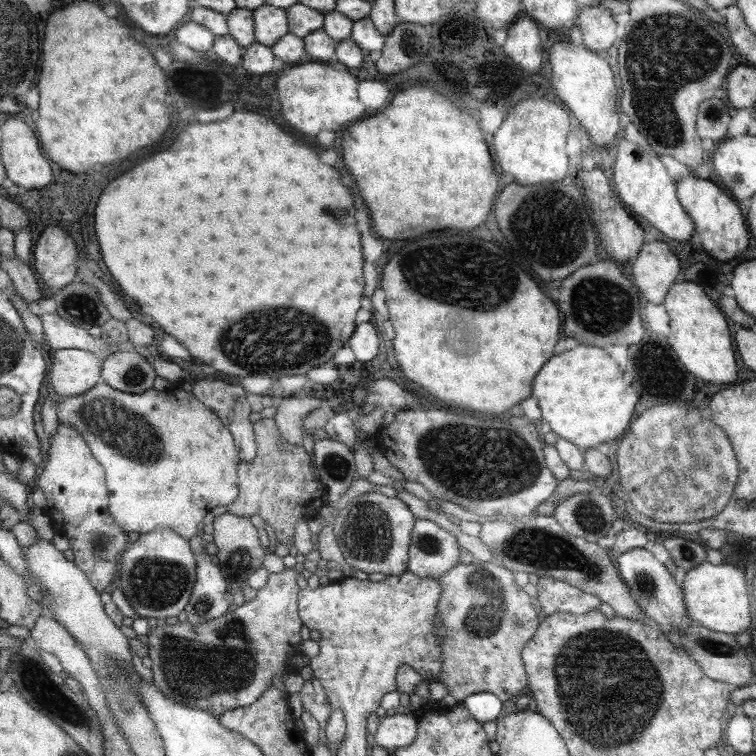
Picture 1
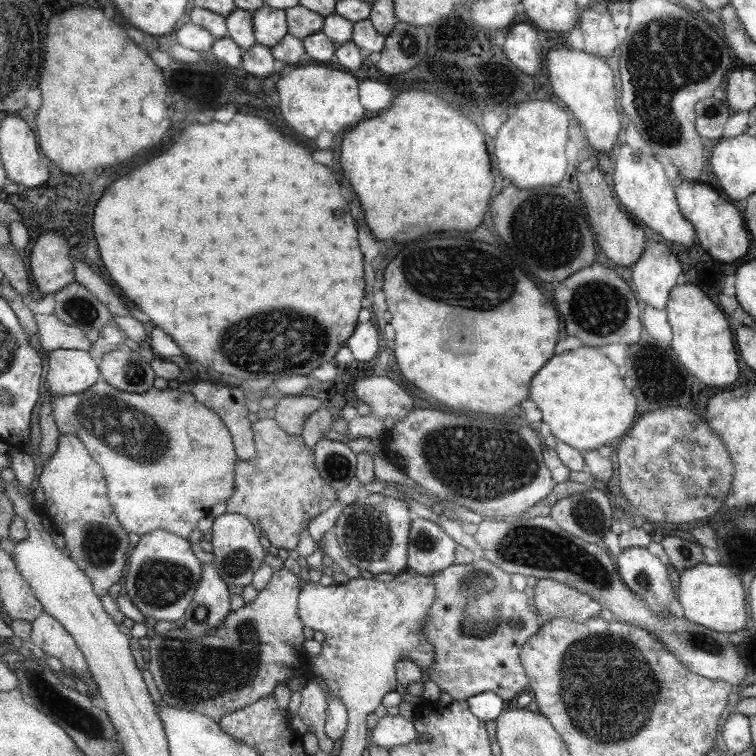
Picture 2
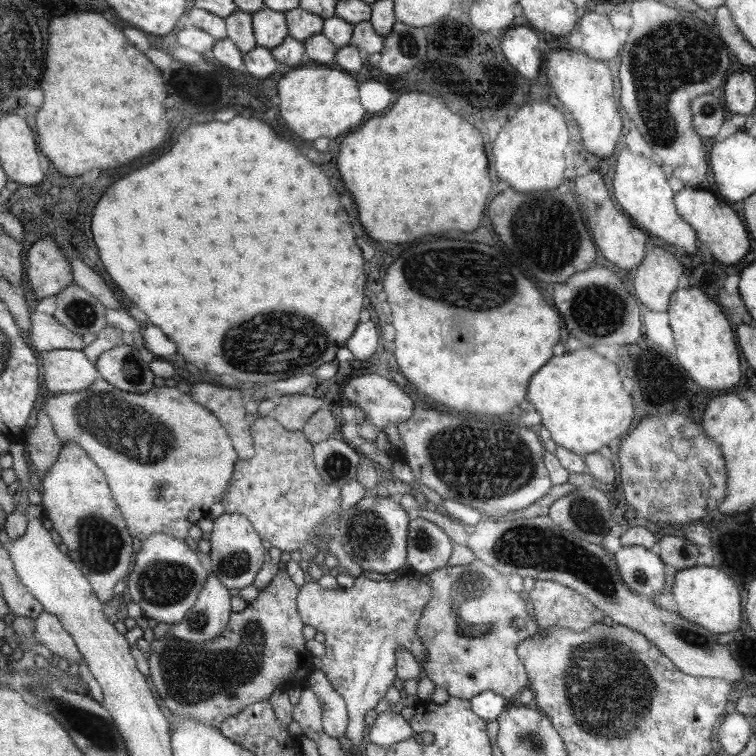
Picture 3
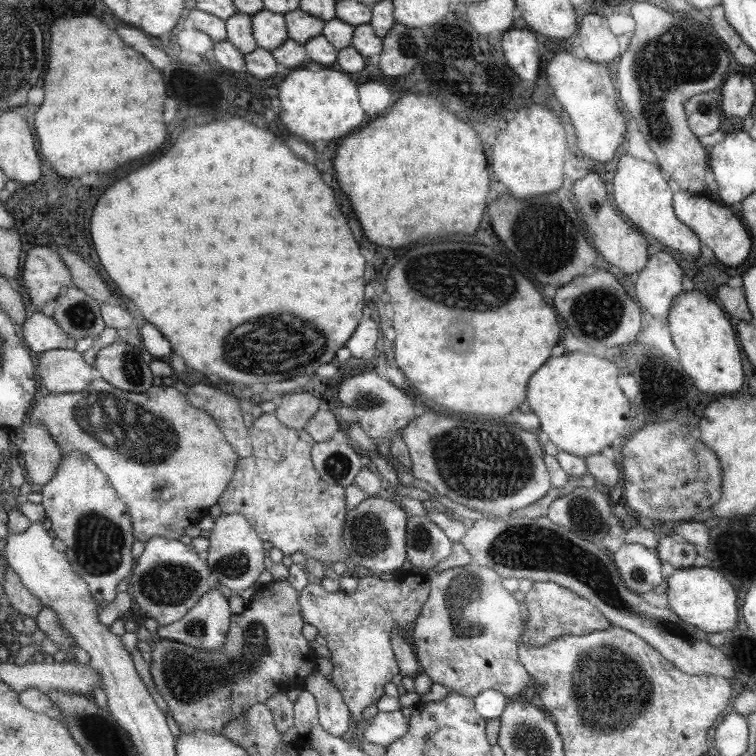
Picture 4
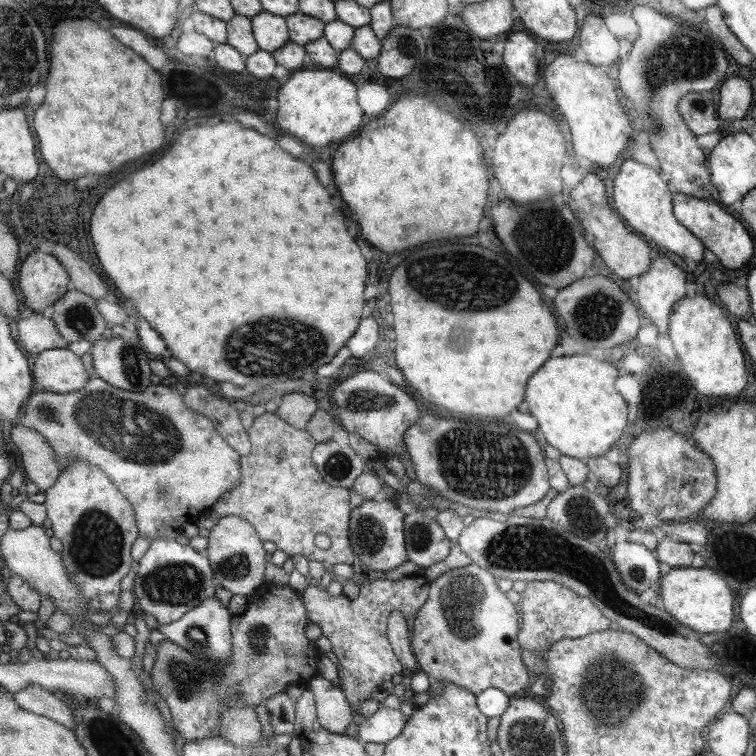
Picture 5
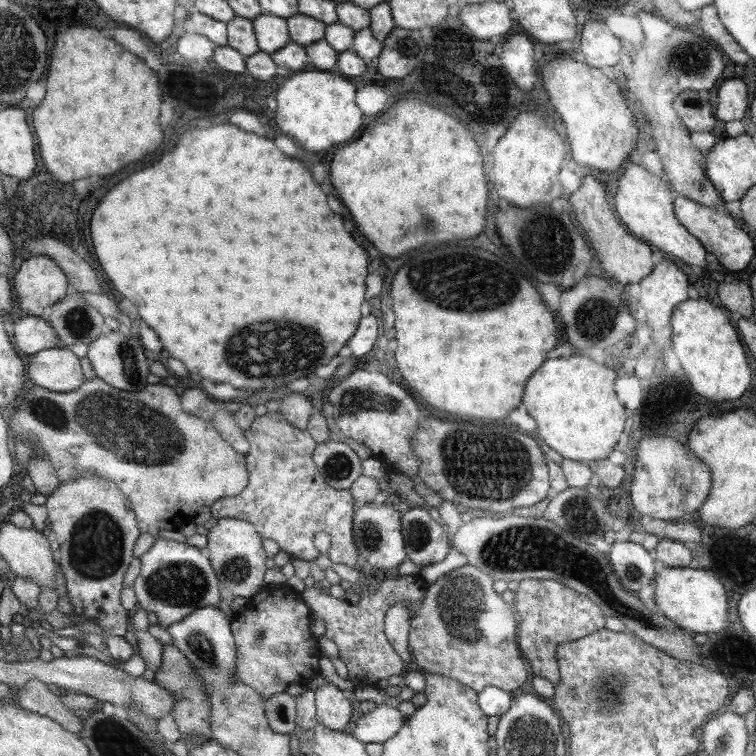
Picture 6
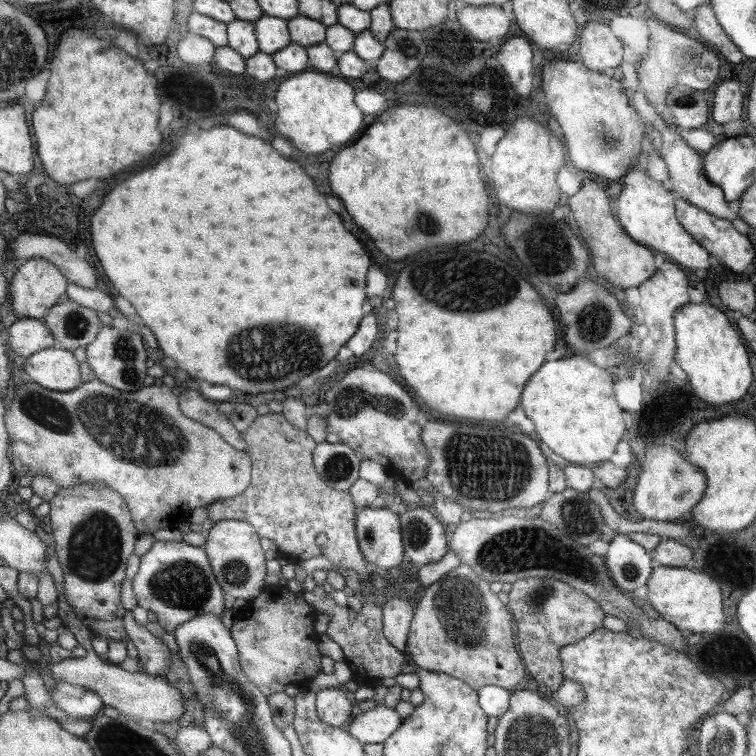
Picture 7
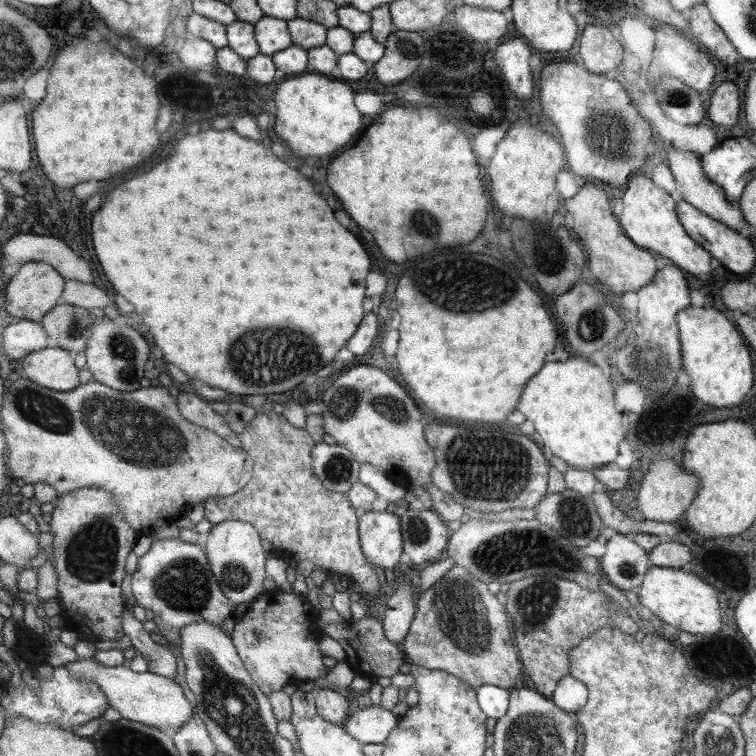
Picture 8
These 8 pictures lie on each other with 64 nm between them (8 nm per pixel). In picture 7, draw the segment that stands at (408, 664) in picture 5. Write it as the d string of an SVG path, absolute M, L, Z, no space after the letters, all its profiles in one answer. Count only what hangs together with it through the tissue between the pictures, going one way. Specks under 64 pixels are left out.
M398 596L383 605L383 632L386 638L402 653L406 654L406 643L409 637L411 620L415 607L406 599Z

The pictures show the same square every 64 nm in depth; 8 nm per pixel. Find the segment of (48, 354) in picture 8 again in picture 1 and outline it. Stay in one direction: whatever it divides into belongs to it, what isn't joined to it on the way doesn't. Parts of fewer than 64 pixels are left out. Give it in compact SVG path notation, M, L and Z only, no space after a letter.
M62 349L53 354L54 368L50 382L61 396L70 398L84 395L104 381L104 363L93 352Z

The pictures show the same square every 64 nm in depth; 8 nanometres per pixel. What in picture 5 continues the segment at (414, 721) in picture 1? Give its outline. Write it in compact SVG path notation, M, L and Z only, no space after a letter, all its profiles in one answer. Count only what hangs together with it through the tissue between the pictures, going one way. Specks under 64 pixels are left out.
M380 706L372 717L360 717L358 739L374 744L388 744L391 740L403 734L408 718L400 709L390 709Z

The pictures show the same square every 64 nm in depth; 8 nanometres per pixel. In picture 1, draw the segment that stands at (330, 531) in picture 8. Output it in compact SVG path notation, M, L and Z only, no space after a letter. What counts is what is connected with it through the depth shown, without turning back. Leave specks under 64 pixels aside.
M262 419L255 422L253 424L253 430L257 444L257 454L254 461L250 463L242 461L239 465L239 496L237 496L235 502L227 506L227 510L228 513L232 513L234 516L249 516L249 518L254 515L261 516L264 524L270 526L276 532L277 542L290 546L291 542L294 542L295 528L299 521L298 518L300 516L303 518L316 516L322 506L328 504L330 490L324 483L320 484L321 480L314 478L312 468L308 468L310 466L310 456L306 453L302 445L294 446L293 444L288 444L281 437L274 419Z

